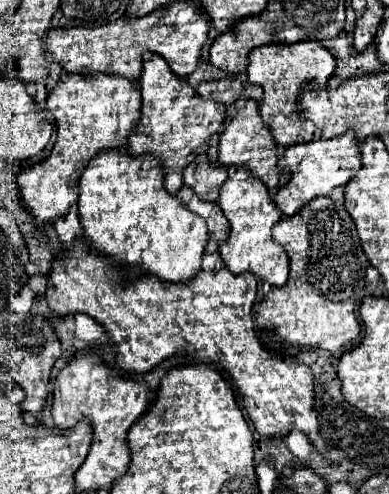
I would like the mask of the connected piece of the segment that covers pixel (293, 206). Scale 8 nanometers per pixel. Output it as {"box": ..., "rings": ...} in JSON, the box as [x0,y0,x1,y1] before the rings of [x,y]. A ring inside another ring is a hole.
{"box":[274,131,362,217],"rings":[[[346,131],[340,137],[334,139],[314,139],[310,143],[302,143],[298,147],[292,147],[284,153],[286,159],[290,159],[290,163],[296,163],[296,171],[292,171],[290,181],[278,189],[278,193],[274,195],[274,203],[280,207],[280,211],[286,217],[296,215],[304,205],[308,205],[314,197],[328,197],[332,189],[346,185],[352,177],[356,177],[356,173],[362,169],[362,161],[360,161],[360,149],[358,143],[354,139],[354,133]]]}

